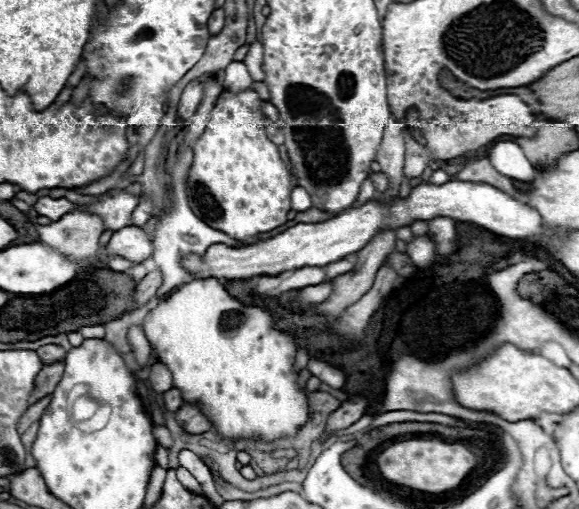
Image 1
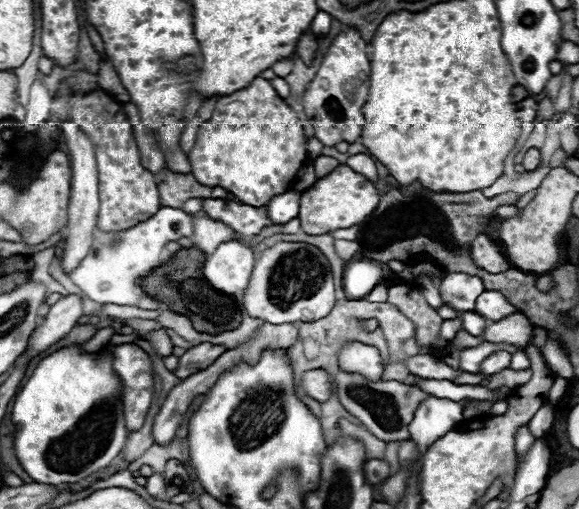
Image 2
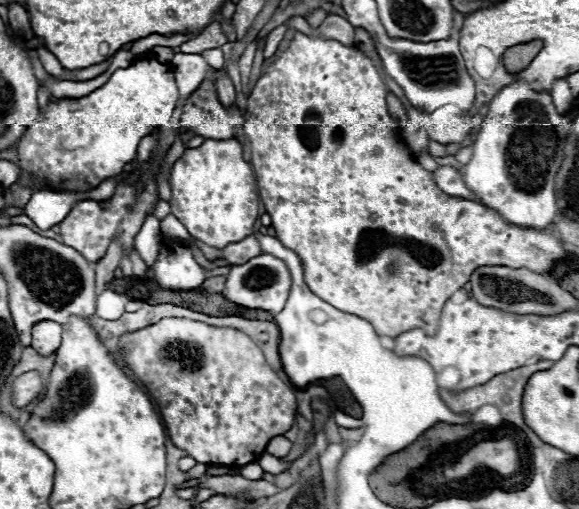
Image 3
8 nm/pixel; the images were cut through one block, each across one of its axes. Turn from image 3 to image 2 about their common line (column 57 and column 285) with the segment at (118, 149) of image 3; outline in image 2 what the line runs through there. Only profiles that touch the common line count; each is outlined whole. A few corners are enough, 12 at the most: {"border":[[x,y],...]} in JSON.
{"border":[[256,76],[216,102],[192,176],[258,208],[308,160],[304,128]]}

